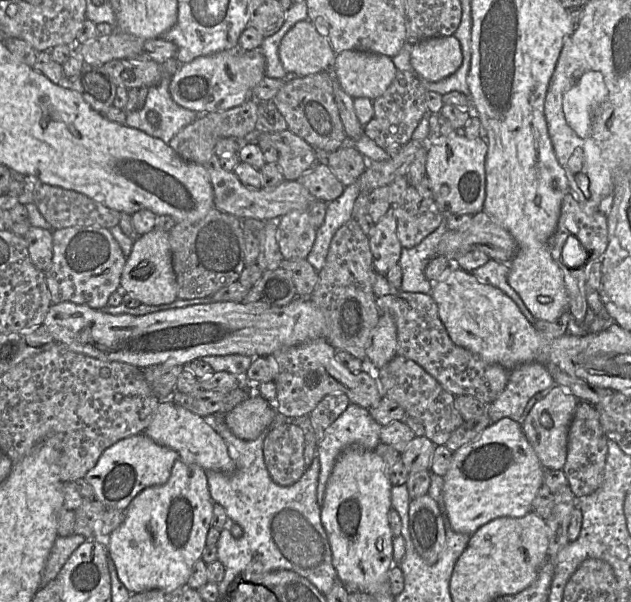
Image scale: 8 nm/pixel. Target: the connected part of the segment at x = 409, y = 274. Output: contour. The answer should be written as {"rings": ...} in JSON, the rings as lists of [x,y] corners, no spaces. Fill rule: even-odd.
{"rings":[[[444,217],[439,227],[417,246],[402,247],[399,264],[402,270],[403,291],[431,294],[434,283],[426,278],[425,269],[436,256],[437,246],[447,231],[446,217]]]}

